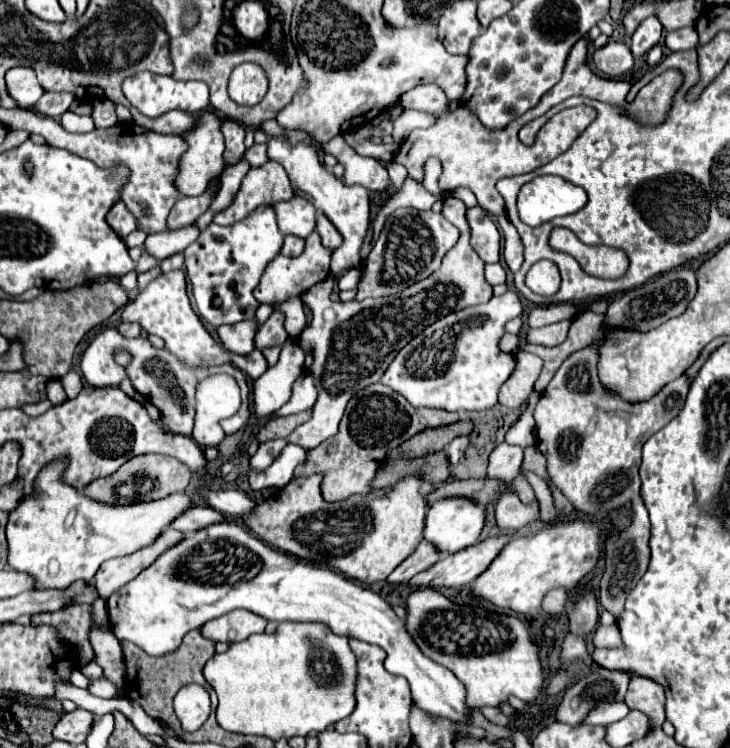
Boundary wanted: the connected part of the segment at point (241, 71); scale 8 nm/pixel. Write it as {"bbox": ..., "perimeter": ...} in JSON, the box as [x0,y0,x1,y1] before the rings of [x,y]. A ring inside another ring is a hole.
{"bbox":[229,63,268,105],"perimeter":[[[256,63],[237,66],[229,78],[229,94],[240,105],[258,105],[268,91],[268,77]]]}

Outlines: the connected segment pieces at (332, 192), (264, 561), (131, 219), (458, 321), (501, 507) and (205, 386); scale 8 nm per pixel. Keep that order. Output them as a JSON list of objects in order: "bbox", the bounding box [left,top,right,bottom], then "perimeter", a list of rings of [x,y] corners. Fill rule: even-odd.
[{"bbox":[268,137,370,277],"perimeter":[[[276,137],[276,139],[268,141],[268,157],[272,161],[278,161],[286,169],[286,173],[292,181],[294,193],[296,195],[302,193],[306,199],[310,199],[312,205],[318,211],[322,211],[332,221],[332,225],[336,225],[338,233],[342,235],[342,241],[344,241],[342,247],[332,253],[332,265],[330,265],[332,275],[338,277],[342,269],[358,265],[362,261],[360,249],[364,245],[364,239],[366,239],[366,233],[368,233],[368,227],[370,227],[370,197],[368,197],[368,191],[360,185],[346,187],[342,183],[342,179],[336,179],[330,171],[326,171],[324,163],[320,161],[318,149],[314,145],[308,145],[308,143],[288,145],[282,137]]]},{"bbox":[108,521,468,723],"perimeter":[[[234,521],[210,525],[210,529],[202,529],[188,535],[180,545],[164,553],[164,557],[158,557],[144,573],[140,573],[136,579],[114,591],[112,597],[108,599],[108,605],[110,613],[114,613],[108,615],[112,623],[112,633],[118,639],[132,641],[152,657],[174,653],[188,631],[198,629],[206,621],[226,615],[234,609],[248,609],[268,621],[326,623],[338,635],[352,635],[360,641],[382,647],[386,651],[384,659],[386,671],[392,675],[406,677],[412,691],[412,701],[422,711],[438,717],[448,717],[460,723],[464,723],[468,715],[468,707],[464,705],[464,685],[460,685],[460,681],[456,679],[456,675],[450,673],[450,669],[444,669],[444,665],[436,665],[434,661],[428,661],[428,657],[424,657],[420,649],[416,649],[414,641],[408,637],[404,629],[404,621],[394,615],[390,605],[378,593],[352,583],[350,579],[334,573],[328,567],[318,567],[288,553],[276,551],[270,545],[262,543],[258,537],[250,535],[250,531],[246,531]]]},{"bbox":[106,203,138,237],"perimeter":[[[116,203],[116,205],[108,211],[106,221],[108,221],[108,225],[110,225],[120,237],[126,237],[128,233],[132,233],[132,231],[138,229],[136,217],[126,209],[124,203]]]},{"bbox":[380,291,522,411],"perimeter":[[[514,291],[492,297],[484,305],[450,313],[412,339],[390,363],[380,383],[402,393],[414,407],[434,407],[446,411],[480,411],[498,403],[500,387],[516,369],[514,353],[500,349],[504,325],[522,315],[522,303]],[[436,351],[452,351],[452,359],[436,359]]]},{"bbox":[496,491,538,531],"perimeter":[[[504,491],[496,503],[496,521],[504,529],[512,529],[512,531],[522,529],[536,517],[538,517],[538,503],[524,505],[510,491]]]},{"bbox":[192,375,240,447],"perimeter":[[[212,375],[198,383],[196,401],[192,437],[200,447],[216,447],[224,439],[220,421],[236,415],[240,409],[240,387],[230,375]]]}]

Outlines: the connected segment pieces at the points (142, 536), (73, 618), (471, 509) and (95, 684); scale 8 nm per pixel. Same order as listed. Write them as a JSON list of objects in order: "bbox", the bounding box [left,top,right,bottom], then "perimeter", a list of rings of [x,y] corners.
[{"bbox":[8,461,192,589],"perimeter":[[[54,461],[34,481],[34,493],[8,515],[8,565],[36,579],[36,589],[66,589],[78,579],[94,581],[98,567],[112,557],[152,545],[174,519],[192,509],[186,493],[134,505],[100,505],[60,481],[66,461]]]},{"bbox":[30,605,96,665],"perimeter":[[[76,605],[76,611],[72,613],[42,613],[42,615],[32,615],[30,625],[40,627],[40,625],[50,625],[58,629],[60,641],[68,641],[72,645],[74,655],[78,659],[78,665],[86,665],[96,659],[92,643],[88,633],[92,631],[92,605]]]},{"bbox":[424,497,486,553],"perimeter":[[[446,497],[438,499],[428,507],[426,513],[426,529],[424,539],[438,545],[442,553],[456,553],[468,545],[474,545],[480,537],[480,531],[486,521],[486,507],[478,501],[472,501],[468,497]]]},{"bbox":[88,677,116,699],"perimeter":[[[104,677],[94,679],[94,681],[90,683],[88,691],[90,691],[92,695],[96,695],[96,697],[104,697],[104,699],[112,699],[112,697],[116,695],[116,687],[114,687],[108,679],[104,679]]]}]

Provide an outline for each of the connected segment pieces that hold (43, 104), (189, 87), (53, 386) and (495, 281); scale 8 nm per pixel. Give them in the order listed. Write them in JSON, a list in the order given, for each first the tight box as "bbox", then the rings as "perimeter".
[{"bbox":[34,93,74,117],"perimeter":[[[44,93],[34,105],[34,111],[46,117],[60,117],[62,113],[68,111],[72,101],[74,97],[68,93]]]},{"bbox":[122,73,210,117],"perimeter":[[[136,73],[124,81],[122,89],[124,89],[124,95],[128,97],[128,101],[140,113],[144,113],[148,117],[158,117],[158,115],[172,111],[172,109],[180,109],[186,113],[198,113],[198,111],[204,111],[210,107],[208,87],[202,81],[176,81],[176,79],[164,77],[164,75]]]},{"bbox":[46,383,66,405],"perimeter":[[[46,383],[46,395],[52,401],[52,405],[60,405],[66,401],[66,393],[62,383]]]},{"bbox":[486,263,506,285],"perimeter":[[[500,263],[486,265],[486,279],[492,285],[504,285],[506,283],[506,271],[504,271],[504,267]]]}]

